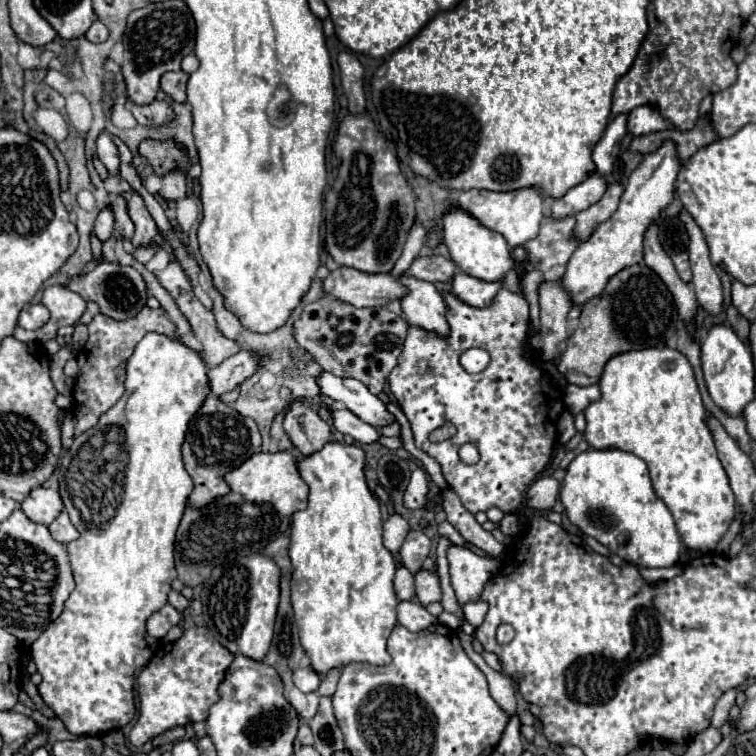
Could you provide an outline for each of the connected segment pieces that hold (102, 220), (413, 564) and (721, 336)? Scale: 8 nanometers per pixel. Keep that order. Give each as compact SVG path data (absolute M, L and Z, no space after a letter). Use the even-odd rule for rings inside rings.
M105 208L99 216L97 216L97 222L95 222L95 236L105 242L109 236L113 234L113 214L109 208Z
M411 530L401 546L401 558L405 568L415 576L421 570L423 560L429 556L429 540L425 540L427 536L421 530ZM421 538L421 540L419 540Z
M719 324L707 332L707 338L701 344L701 364L715 406L729 416L743 416L743 408L755 396L755 370L751 352L729 326Z

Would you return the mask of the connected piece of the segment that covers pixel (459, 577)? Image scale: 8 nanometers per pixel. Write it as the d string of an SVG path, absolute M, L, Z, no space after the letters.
M451 546L447 552L451 584L459 604L479 602L485 582L489 582L497 572L501 572L501 562L481 558L469 548Z

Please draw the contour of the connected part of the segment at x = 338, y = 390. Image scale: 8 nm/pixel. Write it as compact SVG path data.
M323 372L319 378L319 386L323 394L333 398L335 402L341 402L341 406L351 410L355 416L377 430L395 422L395 416L387 410L387 404L371 394L369 388L355 378L339 378Z

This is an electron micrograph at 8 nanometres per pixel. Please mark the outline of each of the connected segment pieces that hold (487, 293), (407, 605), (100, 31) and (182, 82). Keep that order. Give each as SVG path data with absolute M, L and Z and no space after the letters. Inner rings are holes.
M457 272L453 276L453 286L451 286L451 292L465 304L469 306L475 306L475 308L485 308L491 304L493 296L497 294L497 290L501 288L501 284L493 282L483 282L483 280L477 280L473 276L467 276L463 272Z
M399 602L397 612L399 612L399 624L411 632L423 632L425 628L429 628L437 622L437 618L431 616L425 610L425 606L421 606L417 602Z
M95 20L95 22L91 24L91 28L85 32L85 38L87 38L89 42L93 42L93 44L105 42L105 40L107 40L107 36L109 36L109 32L107 32L105 24L101 24L99 20Z
M179 70L179 72L167 72L161 78L161 90L167 92L167 96L173 98L175 102L187 104L187 92L185 92L187 80L189 80L189 74L185 74L183 70Z

